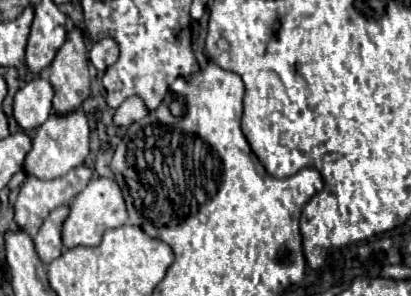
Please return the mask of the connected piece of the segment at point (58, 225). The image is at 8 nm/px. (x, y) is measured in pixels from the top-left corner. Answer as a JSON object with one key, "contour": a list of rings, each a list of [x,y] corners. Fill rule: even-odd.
{"contour":[[[60,205],[56,207],[48,219],[44,221],[44,225],[40,227],[38,235],[34,237],[34,245],[36,245],[36,251],[42,259],[44,265],[48,265],[50,261],[54,261],[56,257],[62,255],[62,223],[66,221],[68,217],[68,205]]]}

